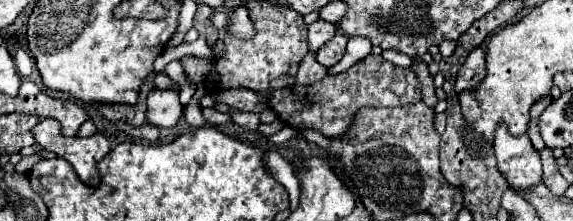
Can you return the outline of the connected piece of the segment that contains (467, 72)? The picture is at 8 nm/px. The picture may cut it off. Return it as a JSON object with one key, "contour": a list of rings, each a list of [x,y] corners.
{"contour":[[[478,47],[478,49],[472,49],[470,53],[468,53],[468,59],[466,59],[466,63],[460,67],[460,71],[458,71],[458,75],[456,75],[456,93],[460,93],[460,91],[466,91],[466,89],[470,89],[470,87],[476,87],[482,79],[484,79],[484,73],[486,73],[486,69],[484,69],[484,49],[482,47]]]}

